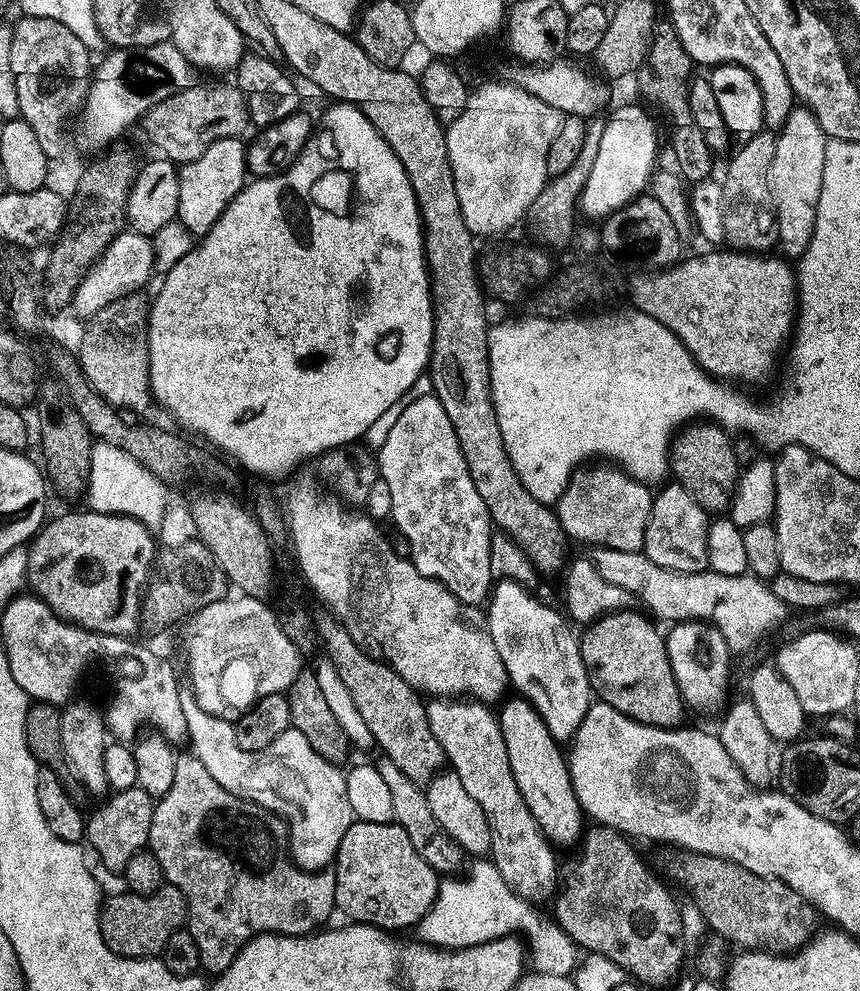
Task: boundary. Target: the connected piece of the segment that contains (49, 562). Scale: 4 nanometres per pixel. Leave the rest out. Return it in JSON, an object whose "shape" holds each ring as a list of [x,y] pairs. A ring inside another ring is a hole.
{"shape":[[[91,510],[68,512],[54,520],[45,523],[40,535],[31,541],[28,548],[28,584],[31,591],[45,600],[61,620],[75,624],[77,628],[98,632],[102,636],[135,637],[136,627],[142,624],[144,594],[158,564],[153,530],[134,517]]]}

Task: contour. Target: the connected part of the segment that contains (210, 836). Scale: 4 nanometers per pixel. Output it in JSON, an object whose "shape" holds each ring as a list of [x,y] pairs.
{"shape":[[[194,754],[179,757],[177,769],[174,773],[174,786],[171,787],[170,792],[165,797],[158,800],[156,805],[154,826],[150,826],[148,843],[150,850],[158,858],[158,862],[162,862],[165,881],[171,887],[182,890],[182,894],[186,898],[188,903],[186,931],[192,935],[194,942],[198,942],[200,966],[205,973],[208,971],[222,974],[226,970],[230,970],[230,966],[236,961],[241,950],[248,945],[249,940],[254,940],[258,936],[310,936],[317,930],[323,929],[327,925],[324,923],[332,915],[337,915],[335,871],[307,872],[298,867],[290,855],[290,833],[287,820],[262,806],[251,804],[249,800],[238,798],[234,794],[230,794],[230,790],[218,786],[218,782],[214,782],[214,778],[210,778],[210,770],[206,770],[206,766],[202,766],[202,762]]]}

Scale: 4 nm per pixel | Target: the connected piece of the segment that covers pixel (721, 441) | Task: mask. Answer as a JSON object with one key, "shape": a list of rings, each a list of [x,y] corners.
{"shape":[[[696,422],[685,427],[672,442],[670,472],[675,483],[690,490],[694,502],[710,516],[720,516],[731,509],[742,475],[742,464],[736,461],[736,452],[728,440],[731,440],[729,433],[719,424]]]}

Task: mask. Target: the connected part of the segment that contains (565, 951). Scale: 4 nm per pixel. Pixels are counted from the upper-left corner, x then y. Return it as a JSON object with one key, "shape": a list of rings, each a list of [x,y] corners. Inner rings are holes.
{"shape":[[[480,858],[475,861],[476,865],[473,866],[472,869],[469,867],[467,869],[469,880],[456,880],[460,878],[448,878],[441,883],[440,886],[440,893],[438,894],[438,898],[434,902],[434,906],[430,910],[430,914],[426,914],[426,918],[418,925],[418,933],[420,932],[419,939],[423,941],[423,943],[433,947],[439,948],[441,950],[459,950],[461,948],[473,948],[474,946],[478,946],[479,944],[489,944],[490,942],[494,942],[495,940],[504,940],[507,936],[516,936],[517,934],[523,934],[526,937],[527,943],[530,945],[530,952],[532,952],[536,956],[557,956],[556,964],[558,967],[557,969],[563,970],[565,973],[572,974],[572,971],[575,970],[576,967],[580,964],[580,956],[582,957],[582,950],[580,947],[575,944],[573,940],[571,940],[565,932],[562,931],[559,924],[556,923],[555,919],[548,918],[546,920],[544,917],[539,916],[538,913],[535,912],[537,910],[531,903],[524,900],[517,894],[515,894],[514,890],[510,888],[506,884],[504,878],[502,878],[502,874],[496,868],[496,865],[493,864],[493,861],[488,858]]]}

